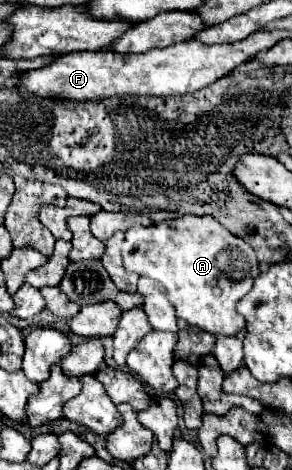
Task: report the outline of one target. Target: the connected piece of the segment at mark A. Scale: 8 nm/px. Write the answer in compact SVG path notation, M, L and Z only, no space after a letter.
M183 215L179 219L153 223L151 227L133 225L125 233L121 253L123 253L123 267L127 271L151 277L163 285L165 293L169 295L169 301L177 309L177 317L185 319L187 323L213 335L217 333L231 335L245 327L245 319L235 311L235 303L253 287L253 281L259 275L259 263L253 247L243 239L235 237L233 233L229 233L215 217Z

